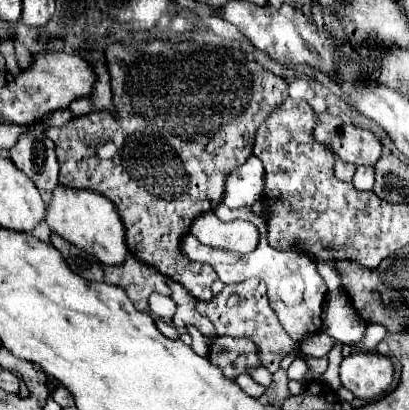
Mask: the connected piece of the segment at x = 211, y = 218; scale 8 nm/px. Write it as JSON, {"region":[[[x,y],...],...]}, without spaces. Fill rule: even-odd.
{"region":[[[213,210],[199,214],[189,230],[199,242],[207,246],[229,250],[235,254],[253,252],[255,244],[259,242],[255,224],[245,222],[245,220],[221,222]]]}

